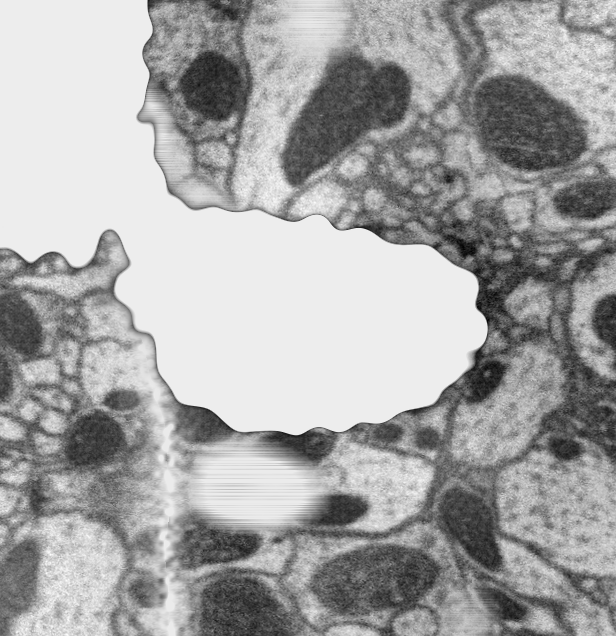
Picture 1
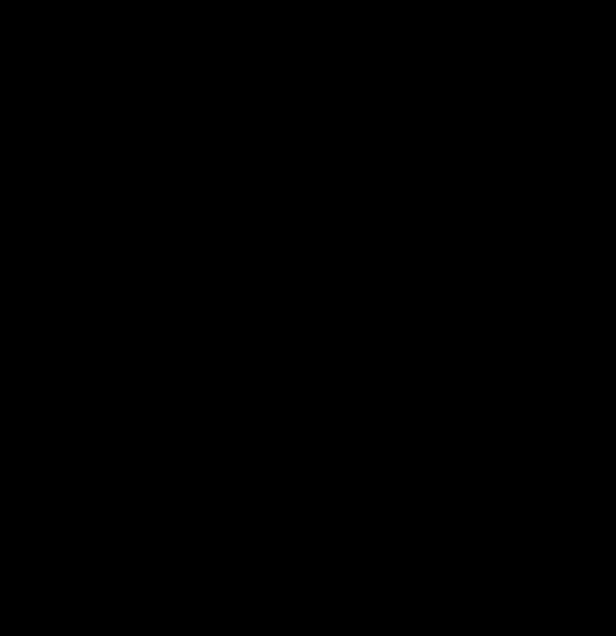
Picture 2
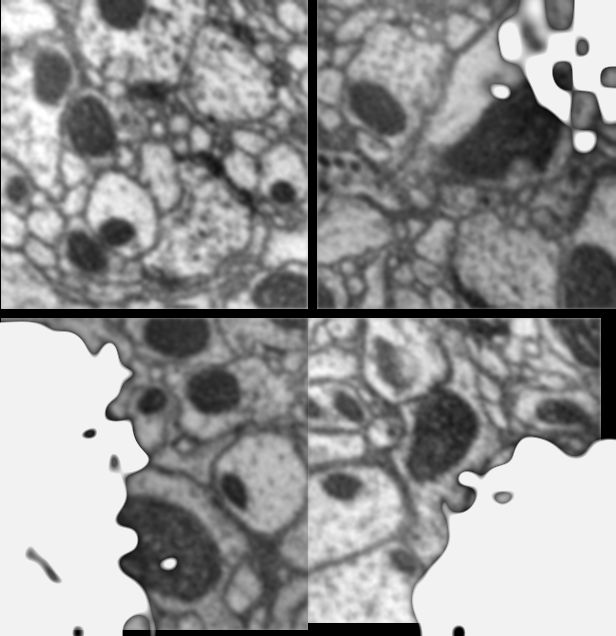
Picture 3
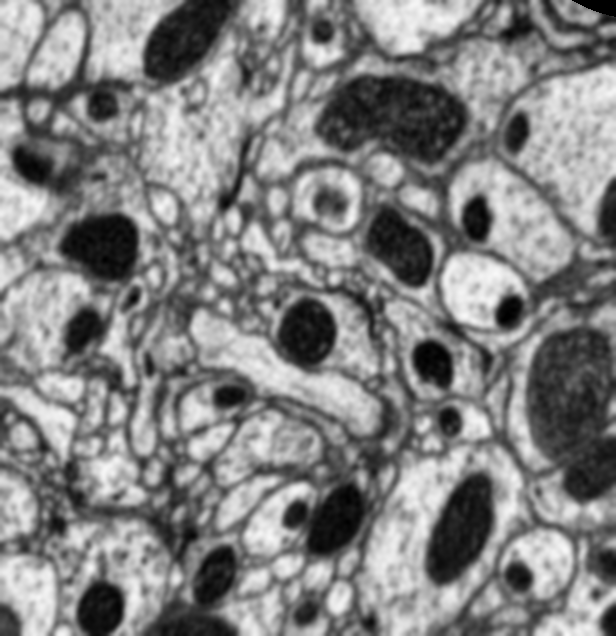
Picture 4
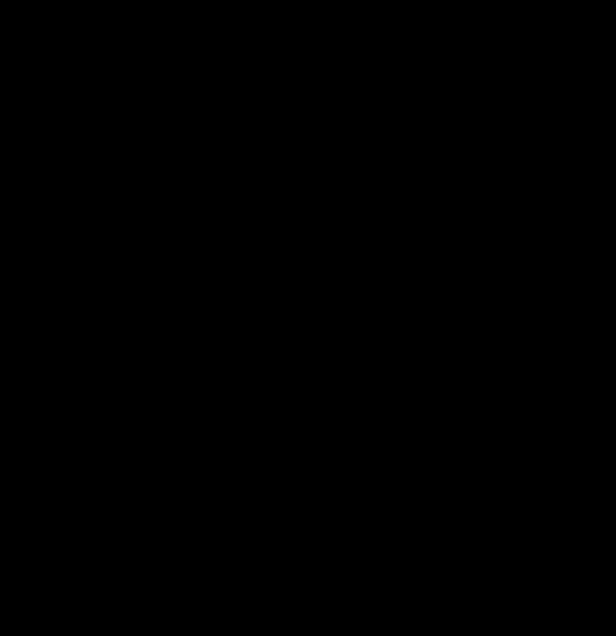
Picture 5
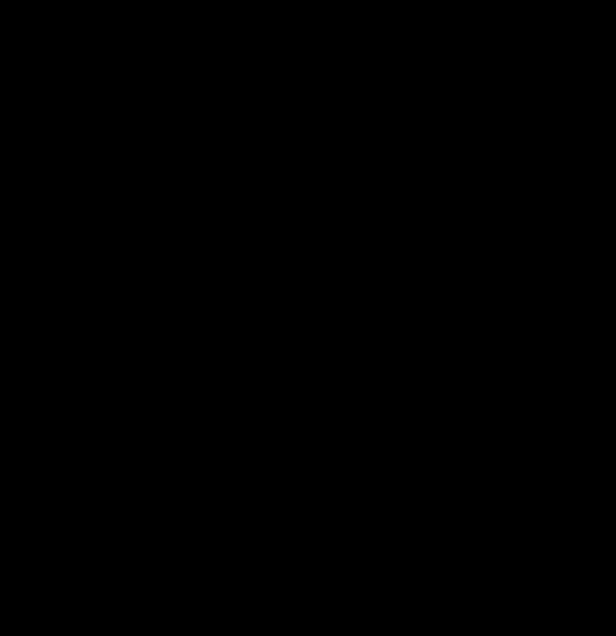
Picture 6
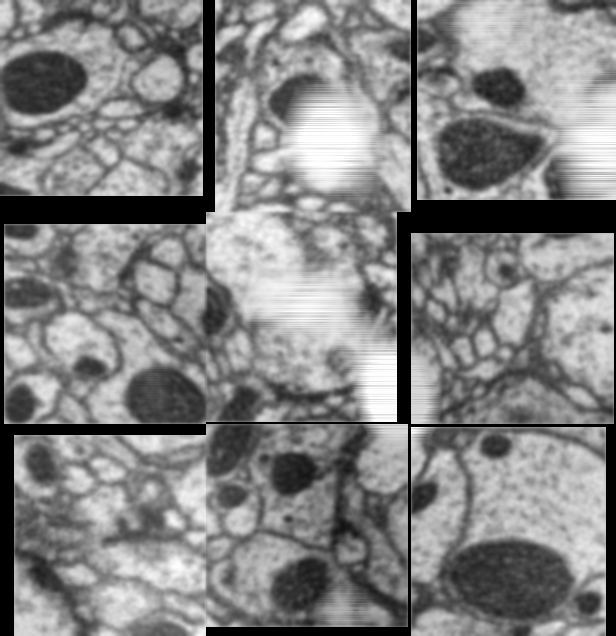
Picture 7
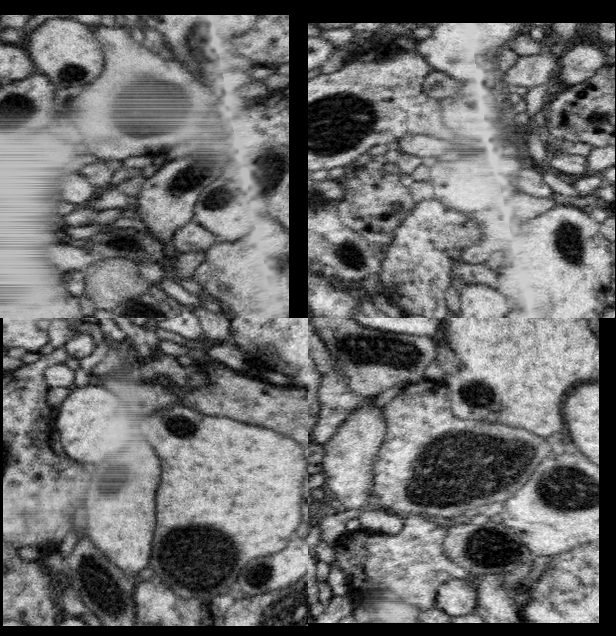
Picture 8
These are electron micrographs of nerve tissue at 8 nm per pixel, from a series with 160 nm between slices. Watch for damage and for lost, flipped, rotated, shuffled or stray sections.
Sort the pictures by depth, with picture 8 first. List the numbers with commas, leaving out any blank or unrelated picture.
8, 7, 4, 3, 1

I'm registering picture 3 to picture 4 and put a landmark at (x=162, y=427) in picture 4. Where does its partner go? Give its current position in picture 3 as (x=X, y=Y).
(x=267, y=139)

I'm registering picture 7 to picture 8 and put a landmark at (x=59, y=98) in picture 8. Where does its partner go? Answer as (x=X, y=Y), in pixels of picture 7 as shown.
(x=69, y=388)

